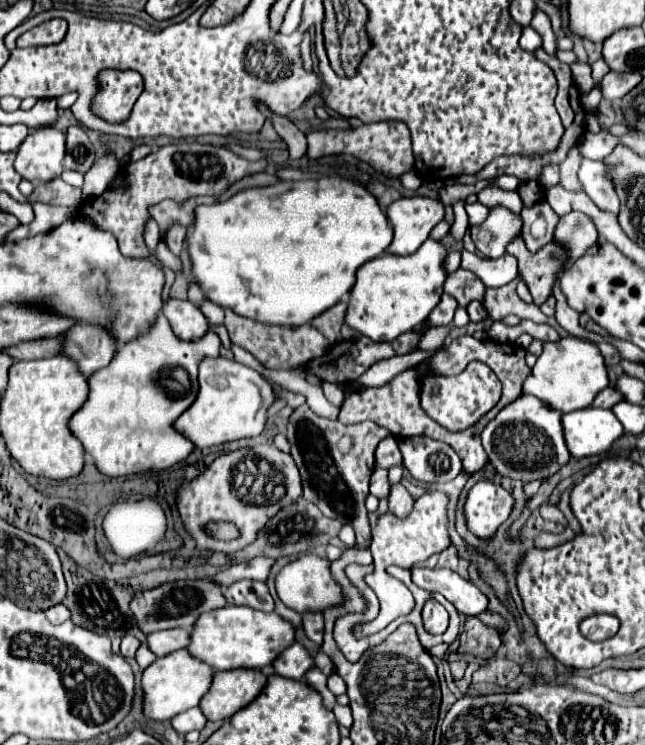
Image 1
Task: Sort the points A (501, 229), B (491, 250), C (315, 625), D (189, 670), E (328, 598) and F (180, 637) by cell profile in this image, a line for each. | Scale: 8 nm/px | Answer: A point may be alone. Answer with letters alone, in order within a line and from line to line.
A B
C
D
E
F

